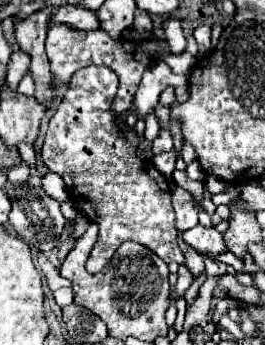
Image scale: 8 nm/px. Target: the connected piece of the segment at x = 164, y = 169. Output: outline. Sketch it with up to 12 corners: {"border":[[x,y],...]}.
{"border":[[176,152],[154,156],[154,166],[170,180]]}

